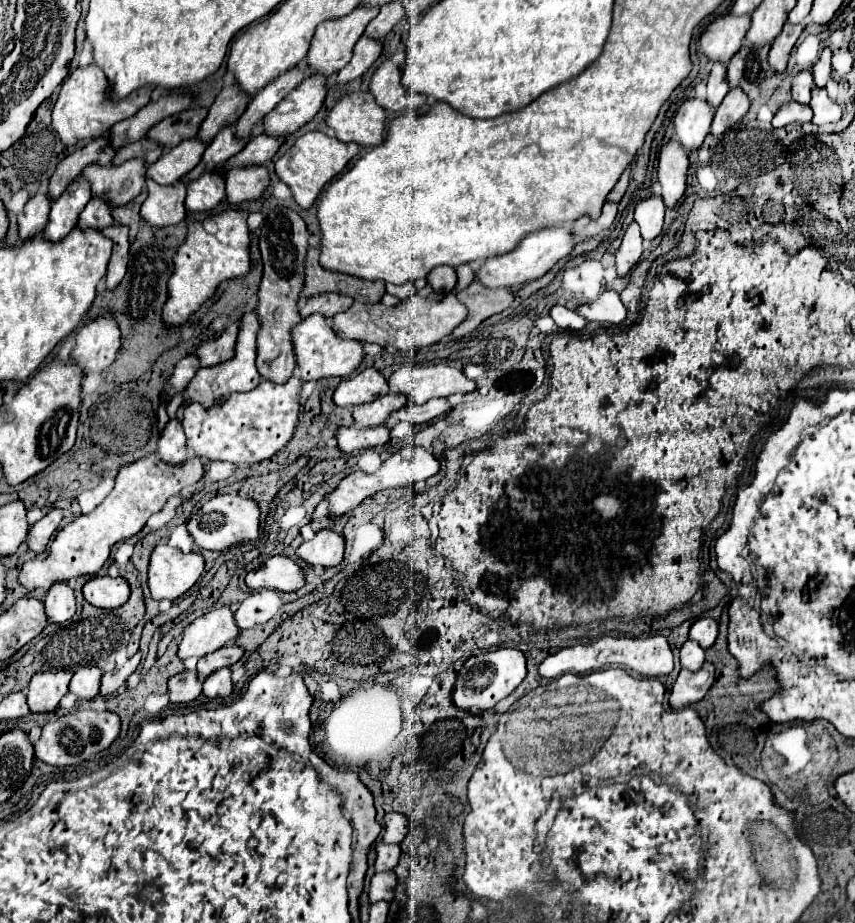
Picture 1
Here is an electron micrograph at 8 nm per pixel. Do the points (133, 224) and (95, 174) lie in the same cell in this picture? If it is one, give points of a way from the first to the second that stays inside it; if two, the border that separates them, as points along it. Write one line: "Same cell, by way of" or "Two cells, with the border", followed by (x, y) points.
Two cells, with the border (112, 210), (115, 207), (128, 205), (145, 189)

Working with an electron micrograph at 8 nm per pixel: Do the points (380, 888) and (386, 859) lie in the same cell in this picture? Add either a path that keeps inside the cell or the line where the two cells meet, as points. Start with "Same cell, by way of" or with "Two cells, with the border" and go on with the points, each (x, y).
Two cells, with the border (376, 872), (384, 873), (385, 871), (394, 870)

